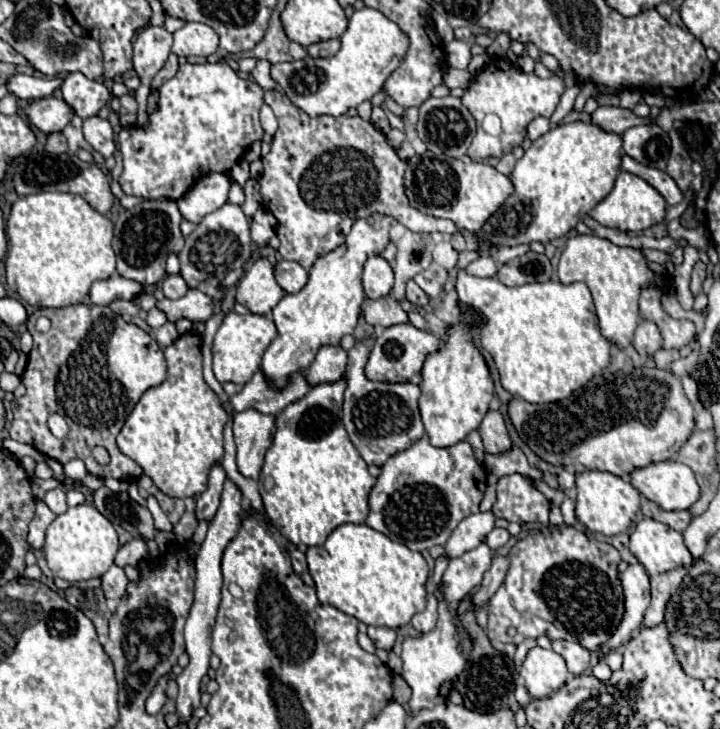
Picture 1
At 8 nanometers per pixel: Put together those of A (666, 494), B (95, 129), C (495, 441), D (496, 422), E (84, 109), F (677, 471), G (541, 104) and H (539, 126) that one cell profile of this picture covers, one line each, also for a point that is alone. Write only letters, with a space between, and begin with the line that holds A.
A F
B
C D
E
G
H

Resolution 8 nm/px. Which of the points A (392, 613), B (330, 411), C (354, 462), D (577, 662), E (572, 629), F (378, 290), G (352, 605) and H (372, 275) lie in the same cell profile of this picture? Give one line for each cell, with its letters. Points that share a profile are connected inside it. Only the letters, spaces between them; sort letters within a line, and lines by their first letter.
A G
B C
D
E
F H

